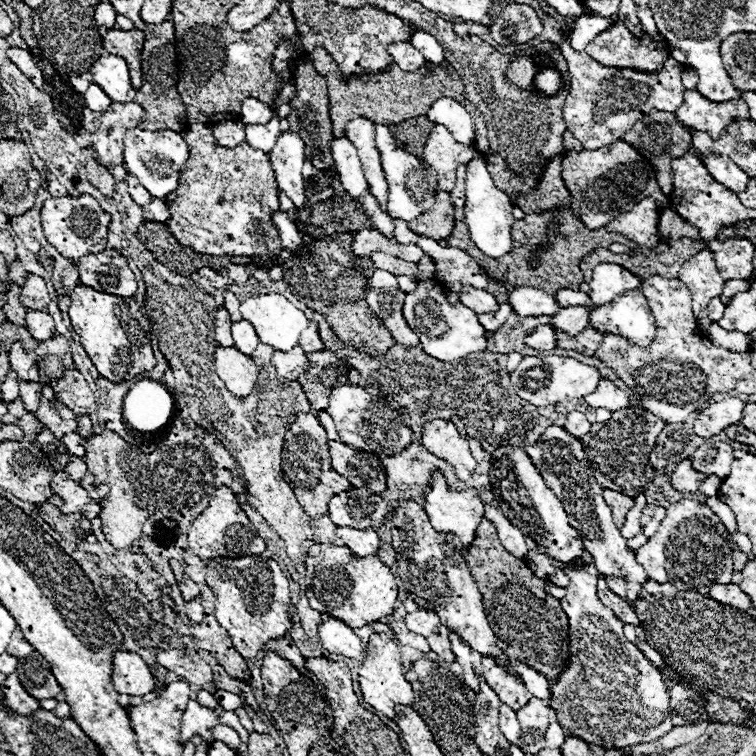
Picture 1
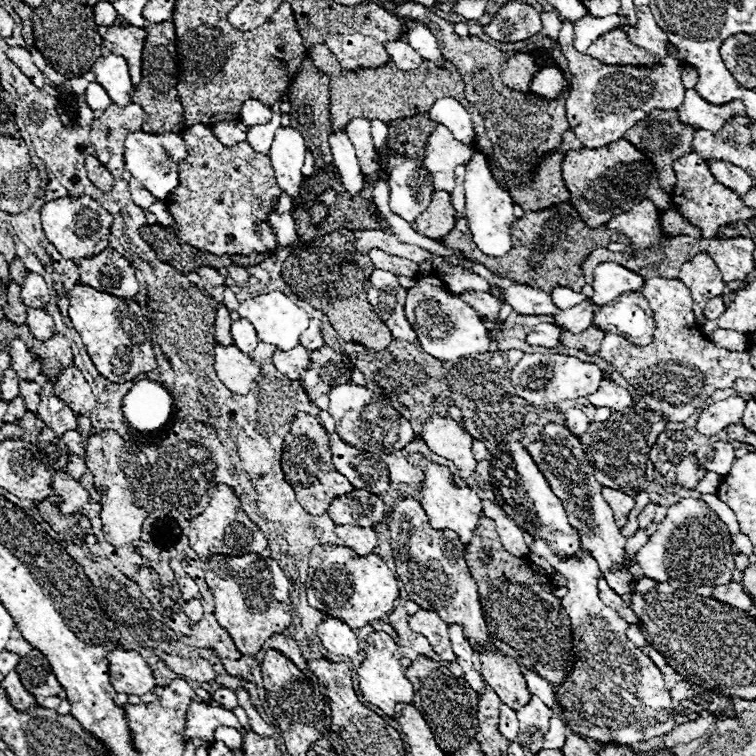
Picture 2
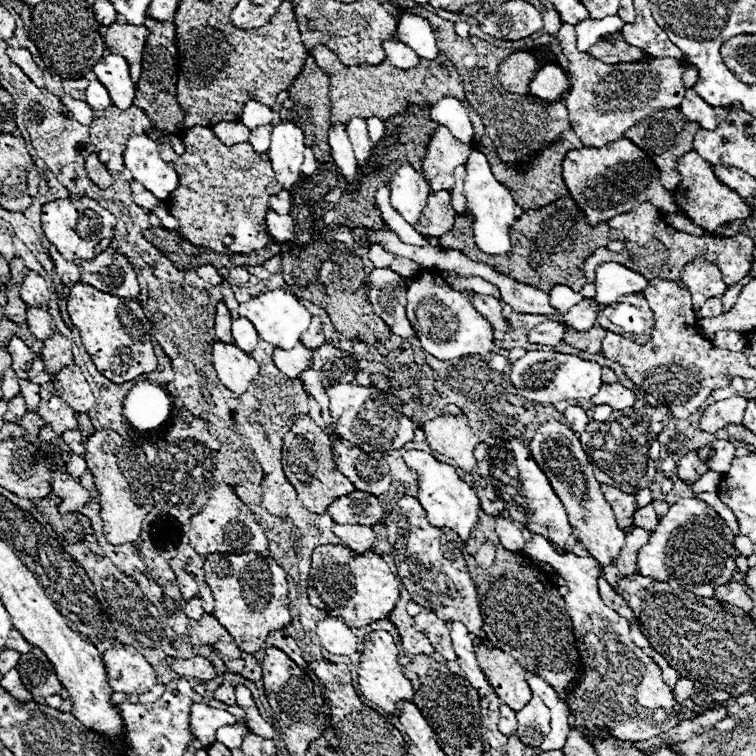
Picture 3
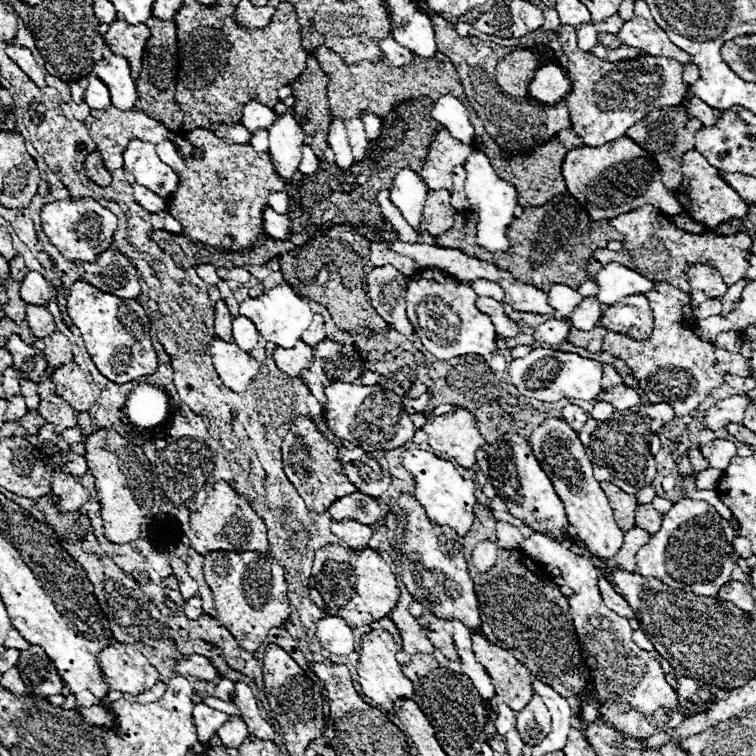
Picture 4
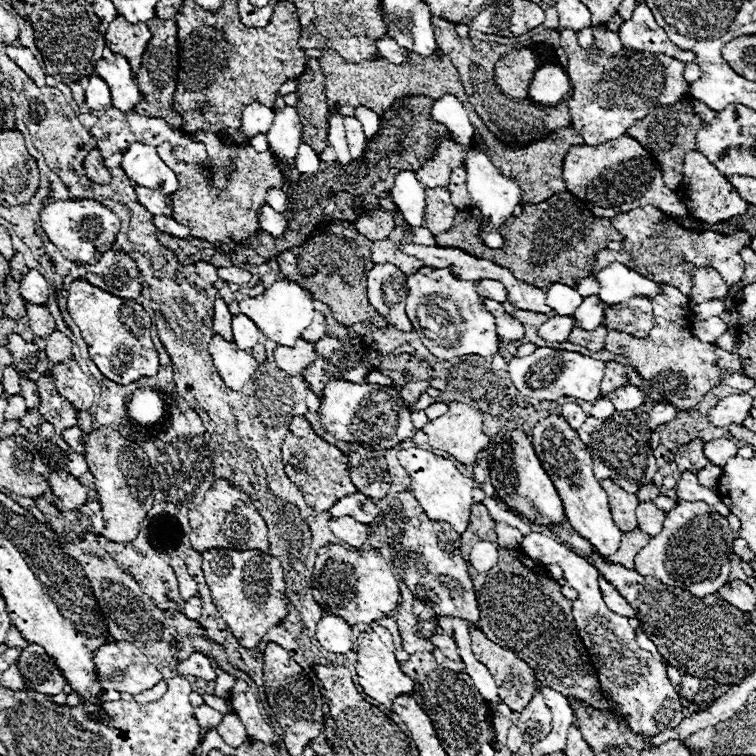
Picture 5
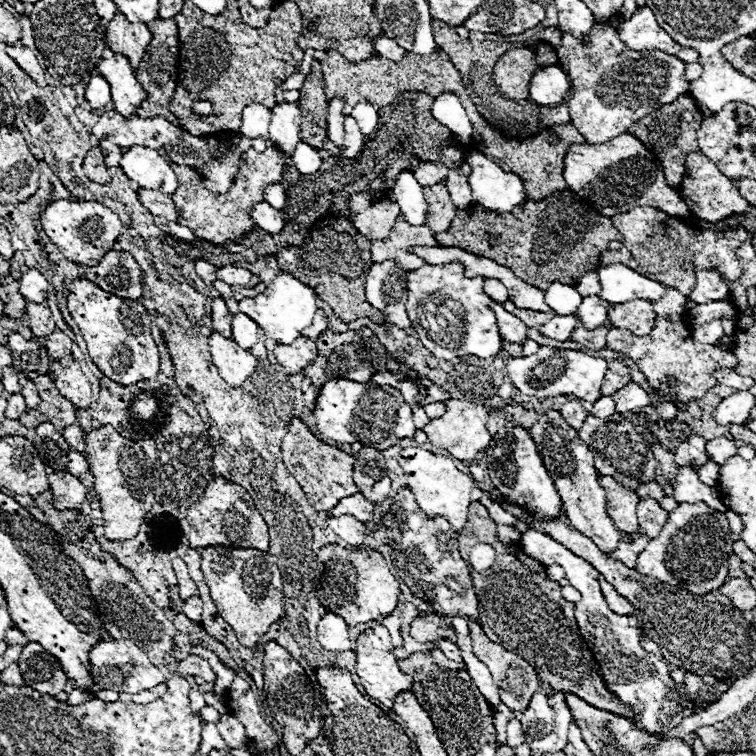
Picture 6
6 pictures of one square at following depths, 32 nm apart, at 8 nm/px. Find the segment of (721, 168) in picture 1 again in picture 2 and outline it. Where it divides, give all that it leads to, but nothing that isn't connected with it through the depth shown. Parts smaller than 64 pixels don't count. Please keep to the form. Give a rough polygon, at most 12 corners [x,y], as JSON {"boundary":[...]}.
{"boundary":[[706,160],[706,164],[736,194],[744,194],[754,180],[730,162]]}

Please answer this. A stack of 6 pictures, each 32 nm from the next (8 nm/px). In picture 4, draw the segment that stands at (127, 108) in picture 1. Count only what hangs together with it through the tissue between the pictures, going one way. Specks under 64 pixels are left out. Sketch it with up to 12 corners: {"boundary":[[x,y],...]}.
{"boundary":[[114,106],[90,126],[104,151],[123,152],[128,140],[176,140],[180,156],[192,154],[182,134],[172,134],[144,112]]}

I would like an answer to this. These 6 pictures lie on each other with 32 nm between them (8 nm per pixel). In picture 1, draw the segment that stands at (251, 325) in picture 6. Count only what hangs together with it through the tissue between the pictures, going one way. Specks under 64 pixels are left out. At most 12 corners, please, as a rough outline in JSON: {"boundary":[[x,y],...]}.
{"boundary":[[246,320],[232,322],[234,348],[250,356],[260,342]]}

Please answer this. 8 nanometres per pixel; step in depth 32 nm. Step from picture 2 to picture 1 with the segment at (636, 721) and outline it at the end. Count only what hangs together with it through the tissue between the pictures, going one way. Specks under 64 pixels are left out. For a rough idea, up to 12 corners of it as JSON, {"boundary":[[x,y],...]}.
{"boundary":[[564,568],[568,664],[548,680],[556,720],[624,750],[672,730],[658,668]]}

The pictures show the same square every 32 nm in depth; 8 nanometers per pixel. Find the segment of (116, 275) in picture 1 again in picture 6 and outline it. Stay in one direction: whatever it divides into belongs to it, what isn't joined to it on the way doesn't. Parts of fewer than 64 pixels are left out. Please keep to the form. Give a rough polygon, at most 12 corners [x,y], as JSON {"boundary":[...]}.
{"boundary":[[108,250],[84,278],[120,298],[142,296],[142,270]]}

